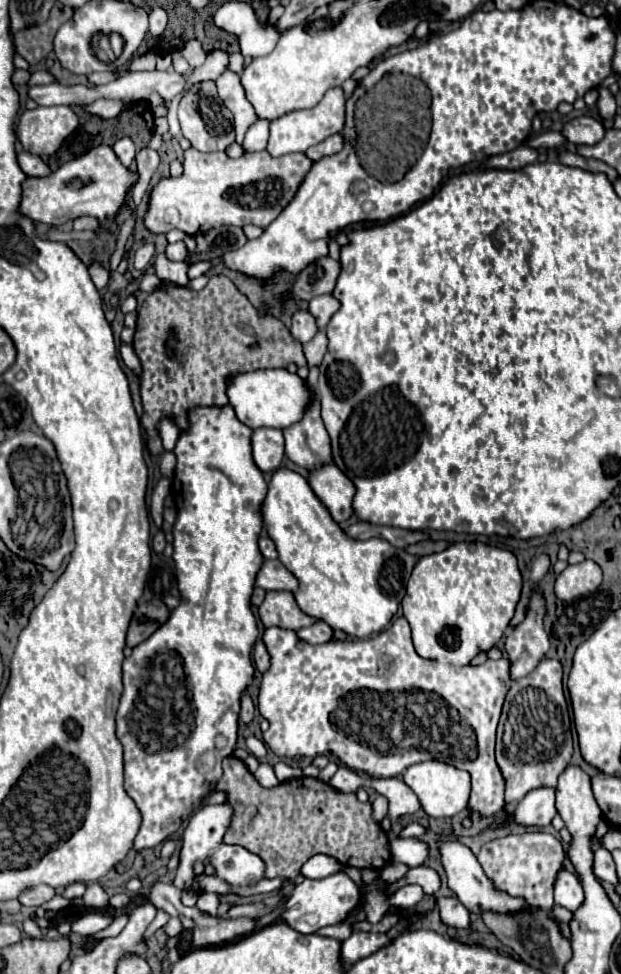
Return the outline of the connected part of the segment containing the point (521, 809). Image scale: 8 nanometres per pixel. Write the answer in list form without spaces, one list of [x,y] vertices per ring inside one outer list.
[[[539,787],[529,791],[523,801],[517,803],[513,811],[513,819],[523,827],[545,827],[557,815],[555,809],[555,789]]]

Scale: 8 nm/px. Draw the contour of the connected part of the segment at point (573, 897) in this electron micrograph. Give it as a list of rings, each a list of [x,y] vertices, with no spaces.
[[[559,869],[553,893],[555,893],[555,903],[569,911],[575,911],[575,907],[583,903],[583,889],[579,887],[579,879],[567,869]]]

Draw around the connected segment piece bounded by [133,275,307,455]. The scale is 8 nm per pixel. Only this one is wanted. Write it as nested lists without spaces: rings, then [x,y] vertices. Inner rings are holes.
[[[211,275],[209,283],[201,291],[191,291],[189,287],[181,287],[169,281],[161,281],[159,289],[153,291],[145,303],[137,311],[137,329],[133,339],[133,349],[141,361],[141,373],[139,373],[139,393],[143,403],[143,415],[141,425],[147,431],[147,451],[151,455],[163,455],[163,447],[159,441],[157,425],[161,419],[173,419],[175,425],[187,425],[187,413],[193,407],[199,405],[227,405],[227,385],[233,375],[257,371],[257,369],[275,369],[275,367],[287,367],[285,365],[285,343],[287,343],[287,365],[295,363],[299,367],[307,367],[307,359],[303,355],[303,345],[293,339],[291,331],[275,317],[259,313],[243,293],[237,291],[237,287],[231,283],[229,277],[223,275],[223,289],[221,289],[221,275]],[[175,329],[175,335],[179,337],[177,355],[171,361],[165,355],[165,337],[167,331]]]

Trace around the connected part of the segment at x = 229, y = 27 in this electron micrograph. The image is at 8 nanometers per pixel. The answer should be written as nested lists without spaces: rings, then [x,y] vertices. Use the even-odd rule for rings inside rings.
[[[229,1],[219,7],[215,19],[223,19],[223,29],[239,37],[245,57],[261,57],[275,49],[281,31],[275,25],[261,25],[247,3]]]

